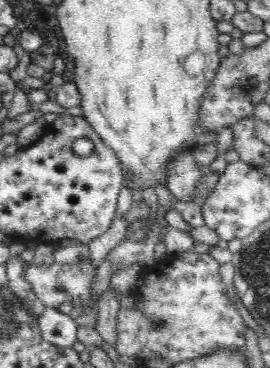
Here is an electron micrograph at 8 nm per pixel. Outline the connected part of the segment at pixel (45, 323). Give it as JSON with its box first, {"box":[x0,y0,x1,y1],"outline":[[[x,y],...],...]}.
{"box":[38,307,78,348],"outline":[[[40,307],[38,322],[42,338],[55,346],[71,348],[77,341],[78,323],[58,308]]]}

